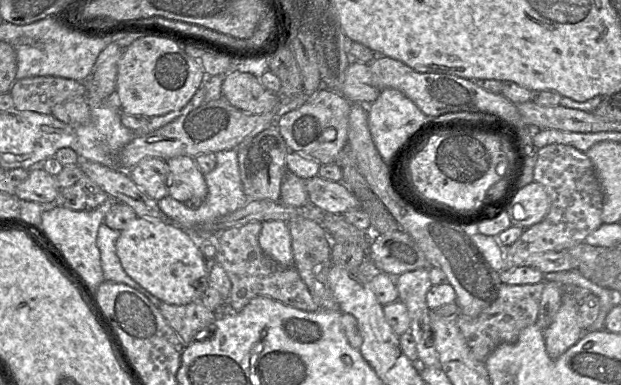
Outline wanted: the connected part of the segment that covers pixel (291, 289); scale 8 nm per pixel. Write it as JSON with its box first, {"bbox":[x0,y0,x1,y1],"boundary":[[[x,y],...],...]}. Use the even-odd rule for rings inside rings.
{"bbox":[215,221,319,312],"boundary":[[[253,221],[240,227],[226,229],[219,235],[220,245],[215,262],[223,267],[230,279],[229,304],[233,311],[241,311],[257,296],[269,296],[287,306],[306,312],[318,311],[319,308],[297,269],[294,266],[279,265],[262,251],[259,245],[261,228],[262,222]]]}

